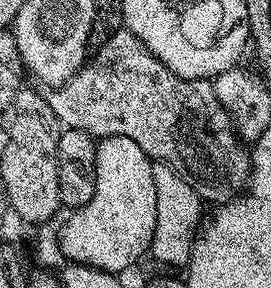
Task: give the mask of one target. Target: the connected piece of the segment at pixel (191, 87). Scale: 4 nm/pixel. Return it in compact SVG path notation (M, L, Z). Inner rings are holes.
M127 30L112 33L97 48L100 49L91 53L83 68L78 69L65 84L51 89L45 95L50 110L54 110L64 128L86 130L86 134L94 138L131 138L142 146L142 150L146 150L153 161L168 164L190 184L201 201L208 203L209 200L212 206L225 204L245 191L248 177L252 175L252 157L245 141L236 134L231 114L222 106L222 102L218 102L212 80L187 80L174 74L174 70L154 58L144 43Z

